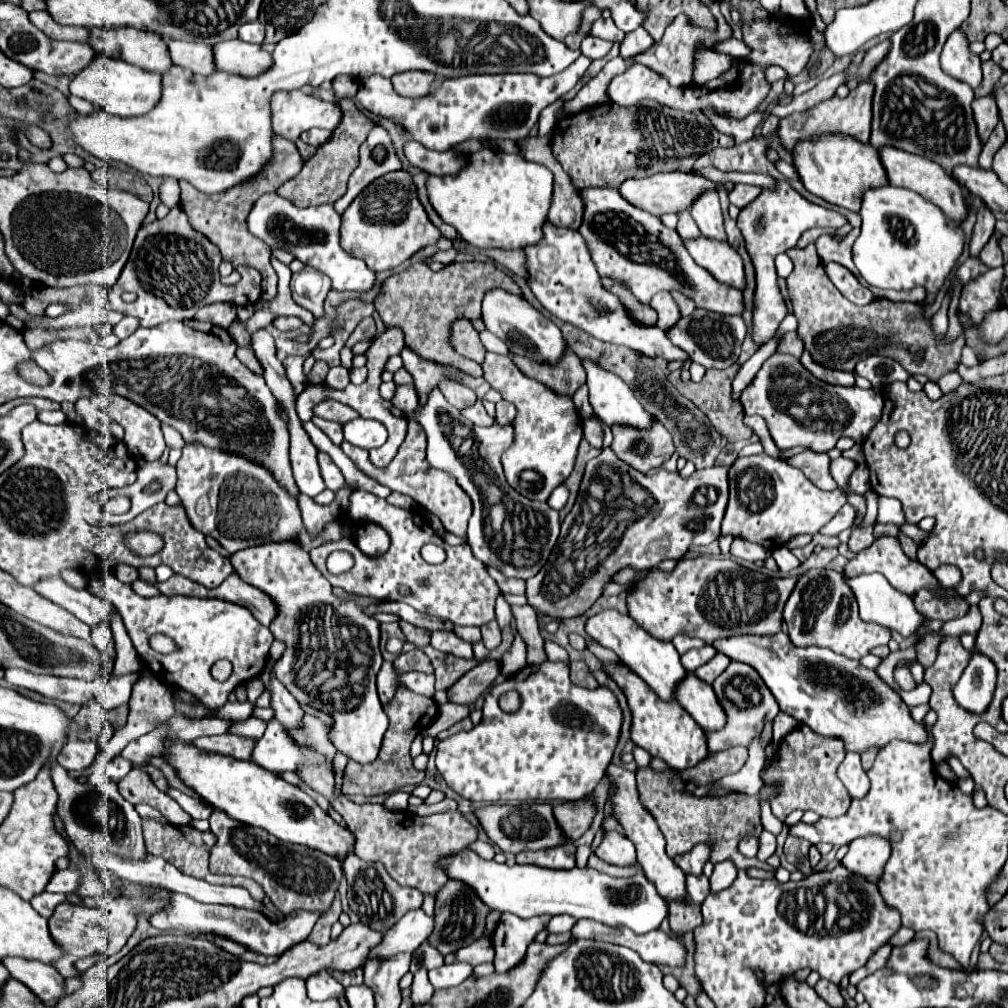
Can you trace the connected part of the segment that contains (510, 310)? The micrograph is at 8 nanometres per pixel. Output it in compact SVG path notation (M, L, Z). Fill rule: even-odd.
M490 290L484 296L482 320L492 334L496 334L500 340L506 342L506 346L512 354L526 356L526 358L532 358L540 364L554 366L562 360L562 356L566 352L566 340L562 338L560 328L552 320L542 316L536 308L532 308L526 300L522 300L514 294L508 294L504 290Z

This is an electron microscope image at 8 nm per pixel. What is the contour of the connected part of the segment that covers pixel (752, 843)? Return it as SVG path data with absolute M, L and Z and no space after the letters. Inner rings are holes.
M748 836L748 838L740 840L738 850L740 850L740 854L744 854L746 858L754 858L754 856L756 856L756 852L758 852L758 838Z

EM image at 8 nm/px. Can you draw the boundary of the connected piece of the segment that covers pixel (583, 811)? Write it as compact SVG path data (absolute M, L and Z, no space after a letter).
M592 794L574 800L574 802L562 802L554 806L554 816L562 830L566 830L566 836L574 842L578 840L592 824L596 816L596 802Z

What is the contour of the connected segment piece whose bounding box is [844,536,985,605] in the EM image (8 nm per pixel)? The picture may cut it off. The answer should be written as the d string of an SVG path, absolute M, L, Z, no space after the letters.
M884 536L884 538L878 538L872 546L860 550L854 558L850 558L844 566L844 574L848 578L852 576L860 576L860 574L870 574L870 572L880 572L886 576L886 580L900 592L906 592L908 596L914 596L918 590L926 588L930 590L938 600L952 600L952 598L962 598L966 600L970 605L978 605L981 598L985 595L984 592L971 592L968 596L960 596L954 588L944 588L936 576L932 574L932 570L928 570L924 564L920 564L918 560L910 560L902 548L900 548L900 542L896 538L890 538L890 536Z

